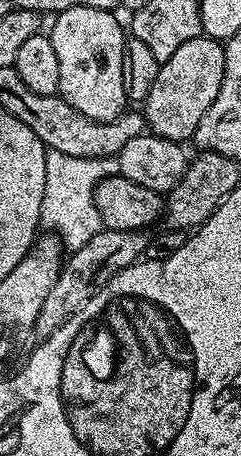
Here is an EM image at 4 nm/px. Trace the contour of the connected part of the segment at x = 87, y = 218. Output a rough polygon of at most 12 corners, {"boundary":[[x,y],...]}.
{"boundary":[[48,149],[39,220],[64,250],[103,228],[95,188],[118,156]]}

